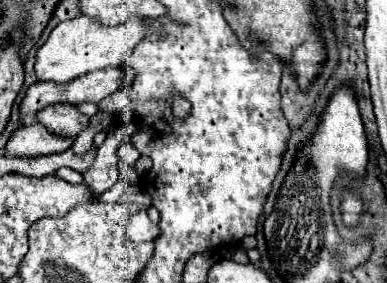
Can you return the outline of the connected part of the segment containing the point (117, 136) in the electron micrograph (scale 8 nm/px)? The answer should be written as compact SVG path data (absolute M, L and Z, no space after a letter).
M135 120L129 121L128 124L119 124L109 132L107 140L99 146L91 168L83 172L83 184L89 188L93 198L103 194L117 182L117 178L119 178L119 170L117 170L119 142L137 130L139 130L139 124Z

